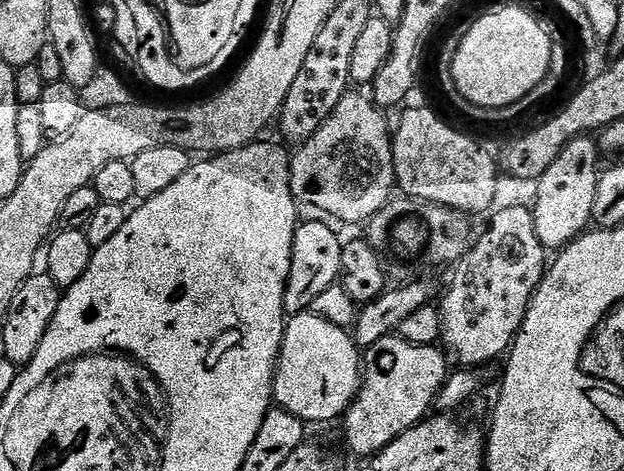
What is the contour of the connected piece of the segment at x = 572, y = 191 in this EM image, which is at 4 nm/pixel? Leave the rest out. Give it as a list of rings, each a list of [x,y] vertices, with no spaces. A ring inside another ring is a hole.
[[[596,137],[572,138],[563,152],[555,156],[551,168],[547,168],[547,172],[537,179],[537,199],[531,202],[531,209],[535,216],[535,232],[539,232],[539,240],[545,245],[546,251],[560,251],[590,229],[599,177],[597,165],[601,158],[603,151]]]

